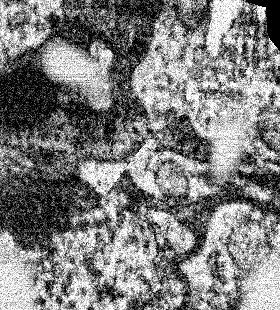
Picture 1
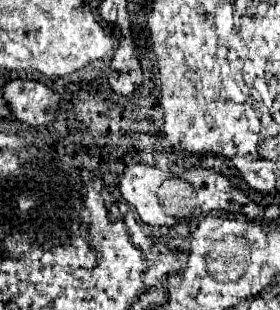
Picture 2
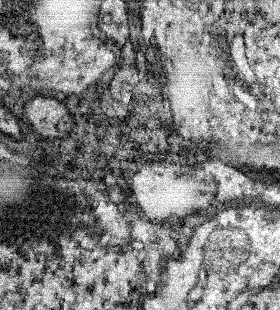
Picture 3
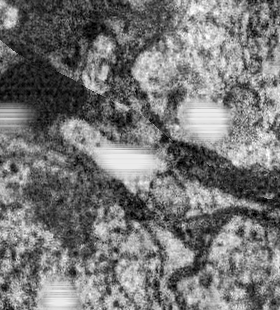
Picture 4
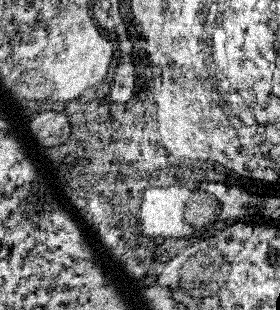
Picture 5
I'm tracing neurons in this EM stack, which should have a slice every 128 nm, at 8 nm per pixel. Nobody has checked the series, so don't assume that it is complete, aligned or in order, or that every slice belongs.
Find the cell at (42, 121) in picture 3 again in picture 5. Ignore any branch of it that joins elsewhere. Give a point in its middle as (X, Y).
(52, 128)

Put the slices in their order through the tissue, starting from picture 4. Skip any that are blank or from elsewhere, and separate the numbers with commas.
4, 1, 2, 3, 5

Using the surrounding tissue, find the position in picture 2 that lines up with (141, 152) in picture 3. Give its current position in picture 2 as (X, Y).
(139, 163)

